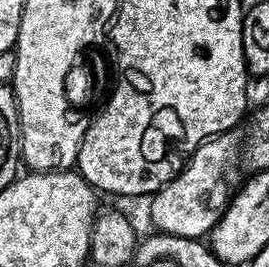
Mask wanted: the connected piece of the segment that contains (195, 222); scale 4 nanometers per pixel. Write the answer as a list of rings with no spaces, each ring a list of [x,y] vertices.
[[[230,131],[204,141],[188,158],[189,166],[174,181],[169,181],[153,197],[149,205],[152,228],[176,237],[204,238],[212,234],[217,220],[231,200],[231,188],[225,182],[225,168],[237,157],[241,145],[240,132]]]

